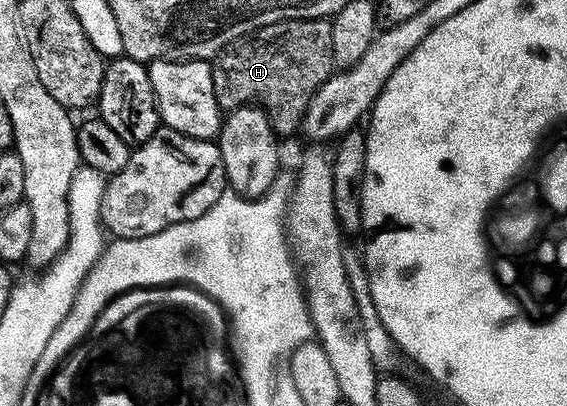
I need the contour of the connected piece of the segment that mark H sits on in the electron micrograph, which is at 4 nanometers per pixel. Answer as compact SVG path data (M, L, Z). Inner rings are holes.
M286 19L224 47L211 63L213 89L224 112L254 105L263 108L276 136L300 130L317 89L336 70L333 33L327 19Z

